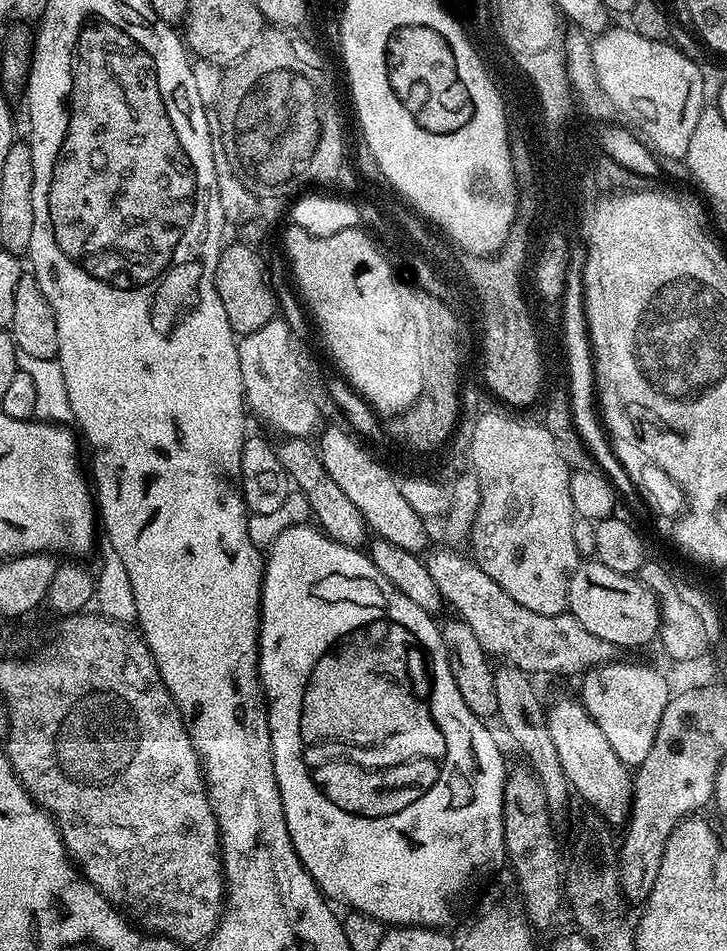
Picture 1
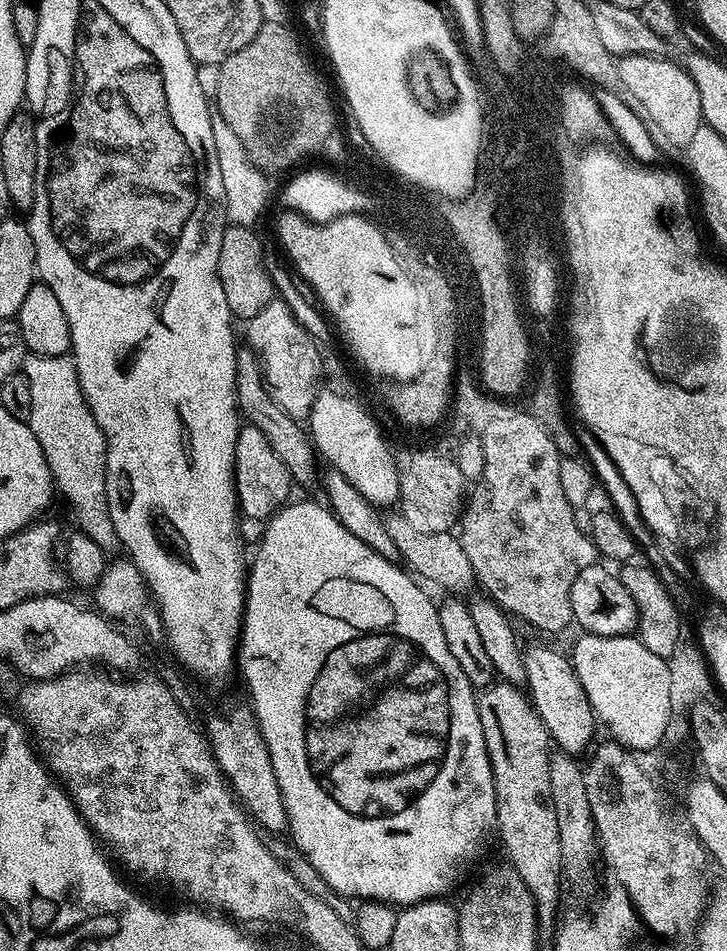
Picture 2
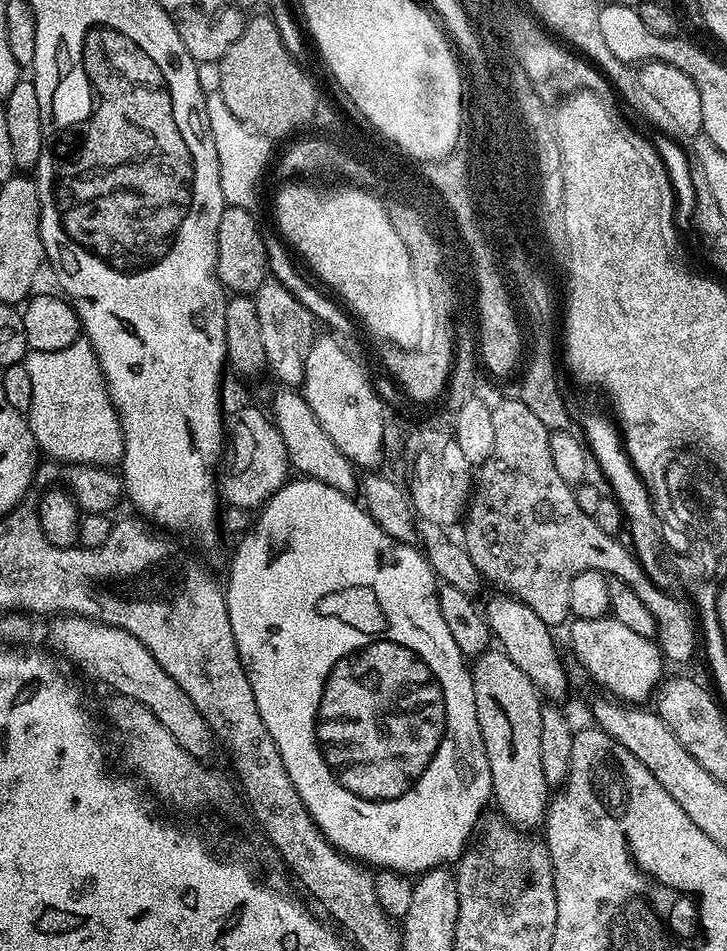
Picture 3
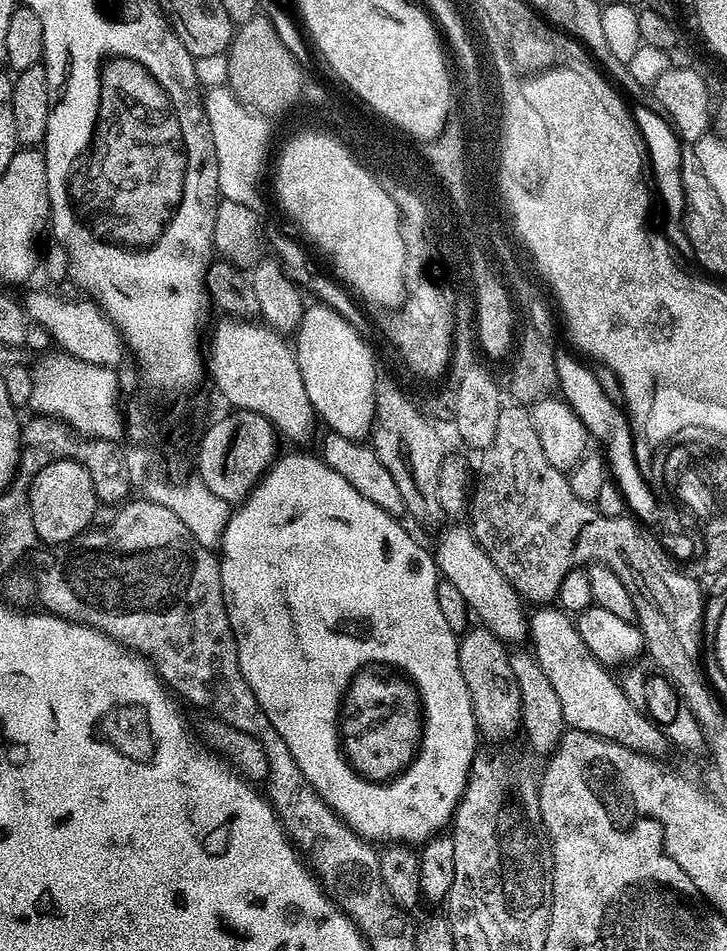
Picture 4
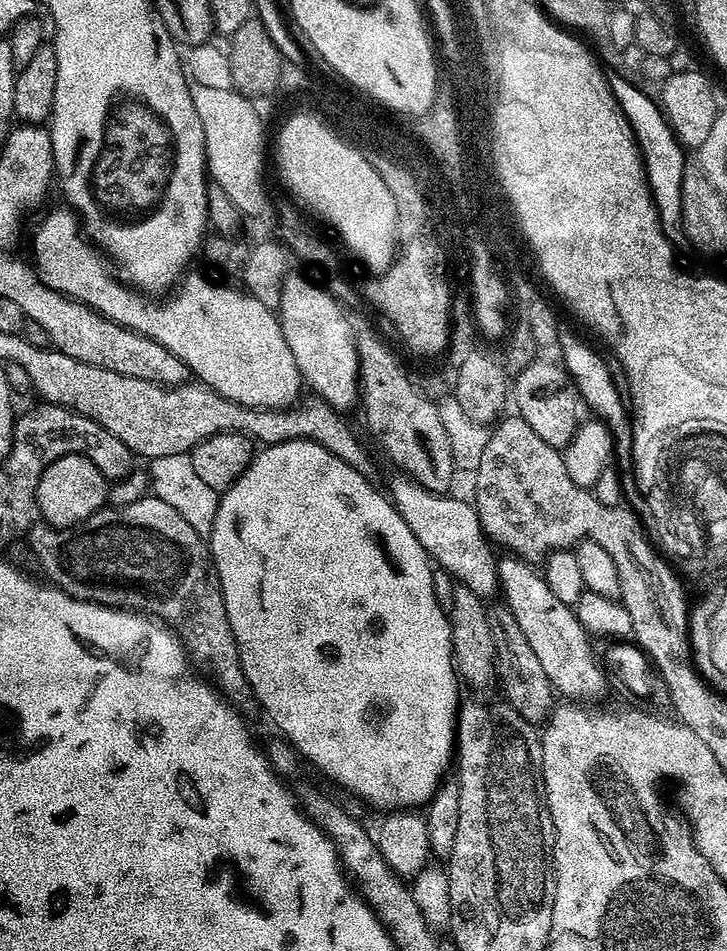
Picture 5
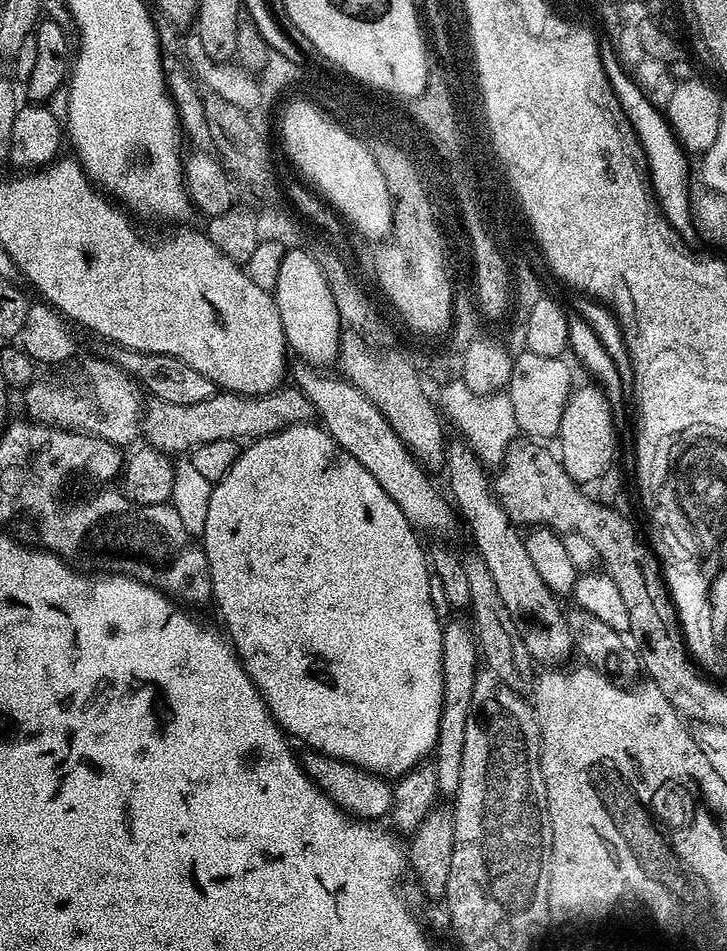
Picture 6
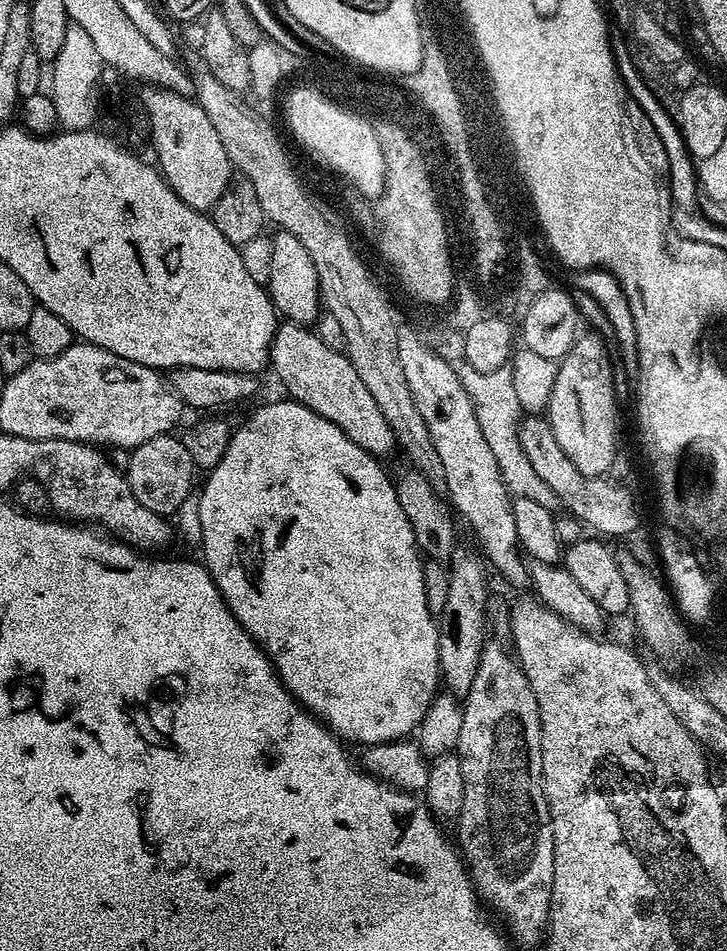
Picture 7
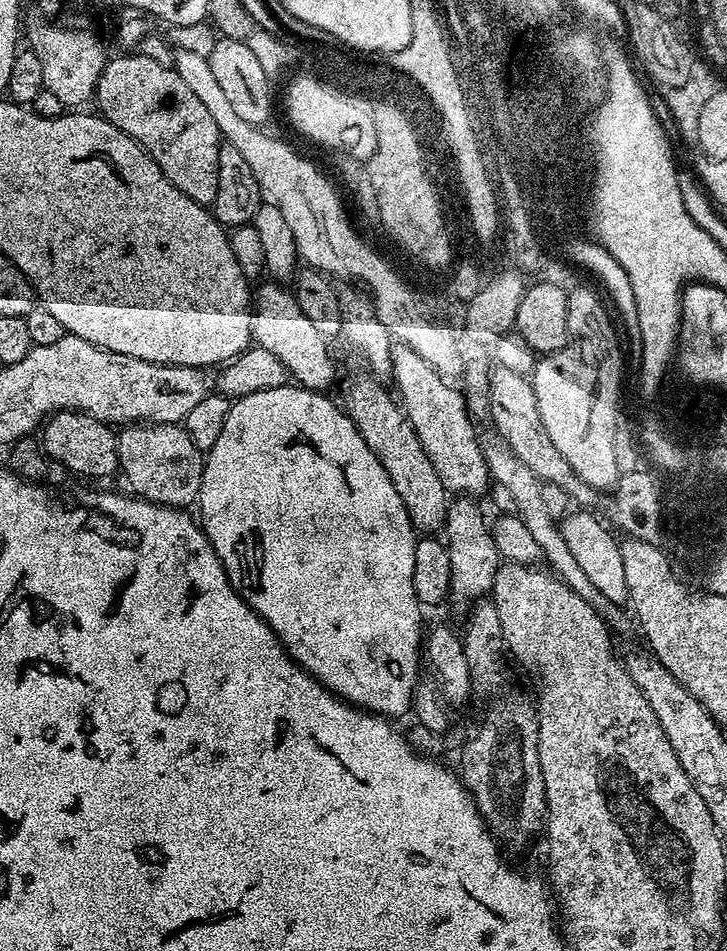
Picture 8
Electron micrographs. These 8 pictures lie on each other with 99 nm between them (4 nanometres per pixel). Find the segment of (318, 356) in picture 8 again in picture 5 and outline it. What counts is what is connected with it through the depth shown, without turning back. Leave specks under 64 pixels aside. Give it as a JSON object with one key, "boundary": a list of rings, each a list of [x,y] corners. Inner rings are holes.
{"boundary":[[[396,475],[398,476],[392,480],[390,499],[402,514],[406,526],[410,526],[414,538],[418,538],[420,545],[427,550],[429,557],[453,581],[470,586],[470,590],[474,590],[474,594],[481,598],[489,598],[495,592],[497,595],[501,591],[496,569],[498,558],[496,554],[492,554],[493,545],[484,535],[484,528],[480,525],[480,516],[475,507],[469,501],[467,504],[464,500],[455,500],[449,494],[432,492],[408,475]]]}

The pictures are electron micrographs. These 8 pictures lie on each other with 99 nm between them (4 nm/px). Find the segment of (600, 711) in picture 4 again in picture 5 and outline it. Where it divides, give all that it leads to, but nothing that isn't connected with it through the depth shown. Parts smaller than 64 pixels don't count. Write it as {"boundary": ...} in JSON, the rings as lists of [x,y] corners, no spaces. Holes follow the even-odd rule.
{"boundary":[[[504,554],[504,557],[503,555],[499,557],[496,569],[500,579],[503,603],[514,614],[518,626],[522,626],[522,634],[526,634],[526,642],[530,642],[530,650],[534,650],[538,662],[542,665],[542,670],[546,670],[546,678],[550,678],[553,689],[559,695],[561,692],[564,695],[561,697],[565,701],[592,702],[588,700],[598,699],[603,694],[604,687],[608,683],[610,684],[609,677],[606,675],[597,653],[596,656],[592,653],[592,648],[588,645],[588,640],[590,641],[589,633],[585,632],[578,622],[573,605],[560,601],[551,592],[550,586],[544,581],[543,575],[537,569],[535,572],[532,568],[535,567],[529,561],[521,560],[518,556]]]}

